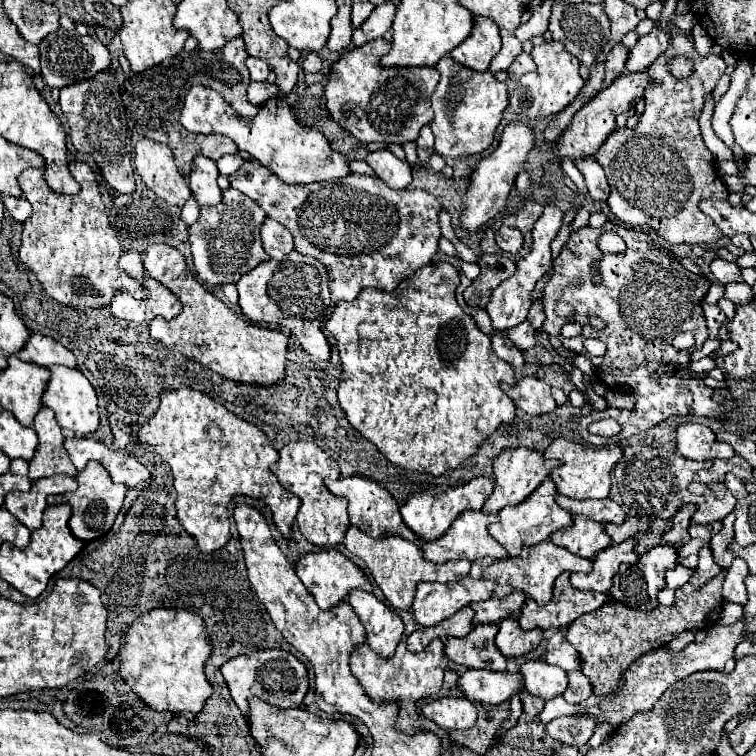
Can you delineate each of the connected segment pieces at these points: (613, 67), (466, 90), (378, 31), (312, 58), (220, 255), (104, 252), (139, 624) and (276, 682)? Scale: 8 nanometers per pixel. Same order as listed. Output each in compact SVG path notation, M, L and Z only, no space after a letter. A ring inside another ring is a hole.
M618 44L616 48L612 48L606 56L606 76L604 76L604 88L610 86L622 72L624 72L624 60L628 58L628 48L624 48L622 44Z
M444 56L436 64L436 70L440 72L440 82L432 94L434 120L430 124L436 136L434 150L444 158L464 158L484 152L494 142L496 128L508 106L506 84L498 82L492 72L470 70L450 56Z
M386 2L386 4L378 4L372 14L368 16L368 20L354 30L354 38L352 38L352 44L354 48L374 40L374 38L382 38L386 30L390 30L392 26L392 18L394 18L394 12L396 12L396 6L394 2Z
M310 52L310 54L304 58L302 66L304 66L306 72L317 73L322 69L322 60L319 56L316 56L314 52Z
M234 188L224 190L224 198L214 208L200 208L200 218L188 228L188 242L198 276L210 286L236 284L244 272L256 268L256 264L270 260L262 248L260 228L266 220L266 212L248 196Z
M72 162L70 164L70 172L74 179L80 184L80 192L76 196L60 196L56 192L52 192L46 184L46 180L42 178L44 176L44 168L30 168L30 170L24 170L20 176L18 176L18 184L26 196L26 200L32 204L32 216L28 216L28 220L24 222L24 230L22 230L22 248L20 248L20 254L22 254L22 260L24 264L36 274L36 278L40 280L42 288L46 290L46 294L50 298L54 298L56 302L64 304L64 306L70 306L70 308L104 308L110 304L112 296L110 288L102 288L102 282L98 286L98 280L96 280L96 286L94 286L94 280L92 280L92 274L96 274L98 268L90 268L90 256L108 256L110 258L120 258L124 252L122 252L122 246L118 242L118 236L116 236L116 230L110 226L110 220L108 220L108 214L106 214L106 208L102 204L102 198L100 198L100 188L98 188L98 182L94 178L94 172L90 166L86 166L84 162Z
M176 608L152 610L128 628L128 642L122 644L120 676L156 712L198 714L212 694L212 686L204 676L204 662L210 652L210 638L198 614Z
M254 650L244 656L236 656L220 668L226 686L244 716L248 716L248 696L258 696L276 708L298 708L308 692L306 666L286 650Z

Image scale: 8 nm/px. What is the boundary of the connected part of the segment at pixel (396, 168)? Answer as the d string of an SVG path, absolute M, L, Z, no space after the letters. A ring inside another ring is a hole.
M376 150L366 156L366 162L374 168L390 188L408 188L412 184L412 166L406 160L398 160L388 150Z

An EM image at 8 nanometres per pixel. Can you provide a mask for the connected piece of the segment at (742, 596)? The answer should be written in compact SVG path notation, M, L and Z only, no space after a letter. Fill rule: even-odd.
M736 558L732 566L724 572L724 590L722 596L726 602L744 604L746 602L746 586L744 578L748 576L748 566L742 558Z

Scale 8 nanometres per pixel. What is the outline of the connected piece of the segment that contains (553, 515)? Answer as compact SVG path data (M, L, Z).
M548 478L548 480L544 480L544 484L540 484L540 488L536 488L536 492L532 492L532 496L528 500L524 500L518 506L510 506L510 508L500 510L498 522L488 526L490 534L510 552L510 556L518 556L522 548L548 540L550 534L560 530L560 528L570 528L572 526L572 514L564 512L556 504L554 498L556 498L556 486Z

